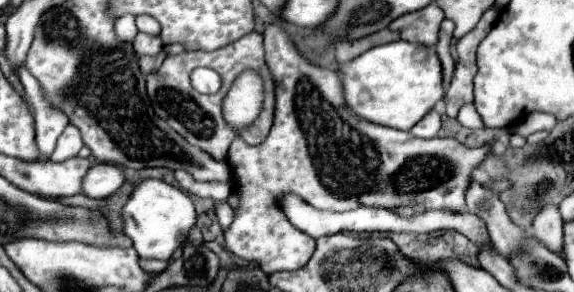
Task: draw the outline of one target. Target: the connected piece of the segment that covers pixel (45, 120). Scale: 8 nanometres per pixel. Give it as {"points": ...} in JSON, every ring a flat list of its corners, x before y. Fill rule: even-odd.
{"points":[[25,64,17,70,17,74,27,92,29,102,35,108,35,134,37,134,35,142,39,148,37,162,45,162,51,158,51,154,55,150,55,142,57,142,59,134,63,132,63,128,67,126,67,118,43,100,43,92,39,92,39,82,29,74]]}

